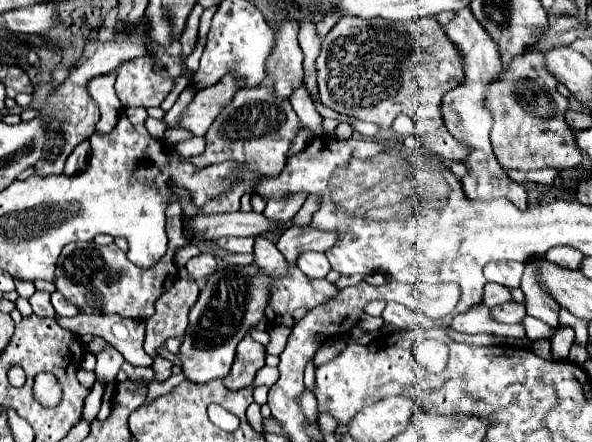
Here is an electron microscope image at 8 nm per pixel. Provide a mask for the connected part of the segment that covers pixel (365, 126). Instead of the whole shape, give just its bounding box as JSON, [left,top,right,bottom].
[353,121,379,137]

